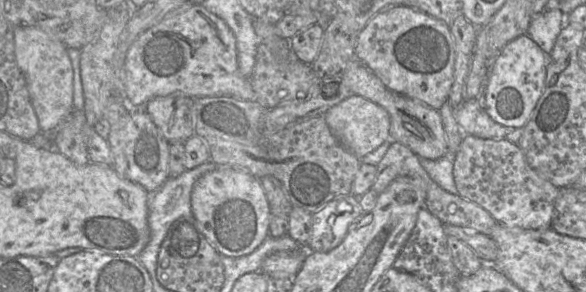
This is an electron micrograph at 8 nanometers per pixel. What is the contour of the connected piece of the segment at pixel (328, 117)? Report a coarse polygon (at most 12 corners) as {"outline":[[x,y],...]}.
{"outline":[[352,95],[323,116],[359,159],[390,140],[388,112]]}

